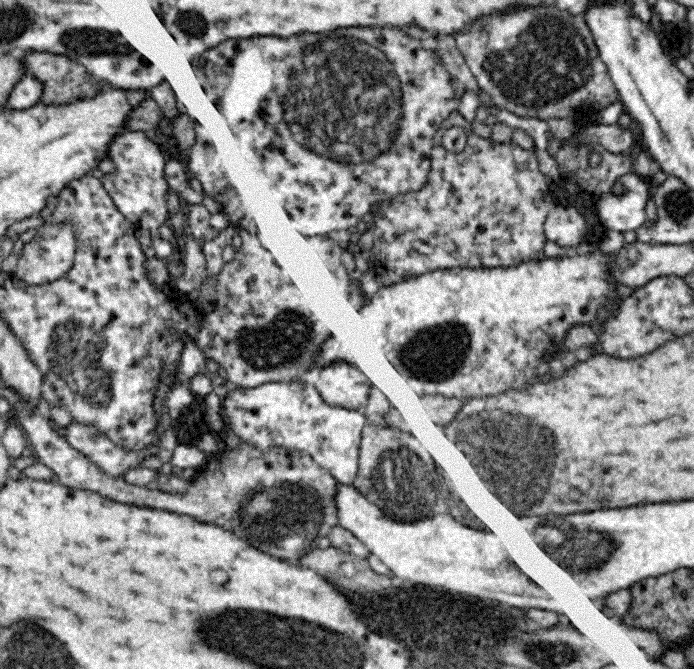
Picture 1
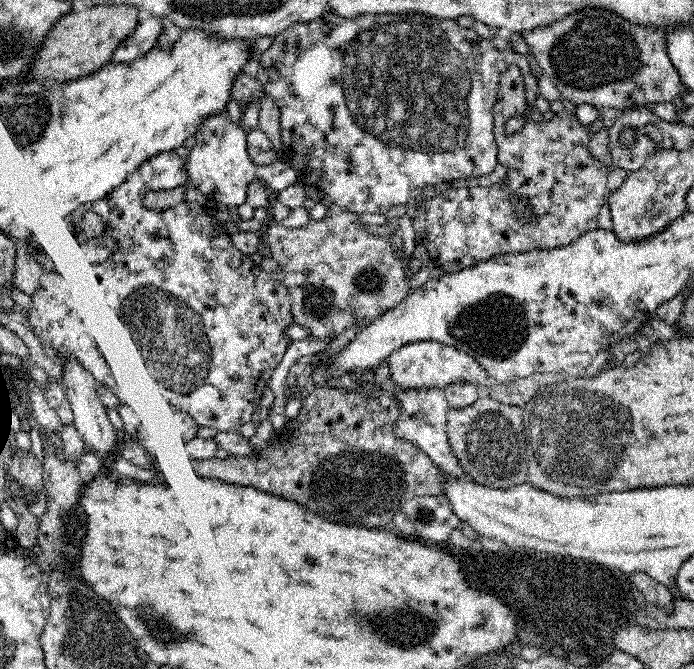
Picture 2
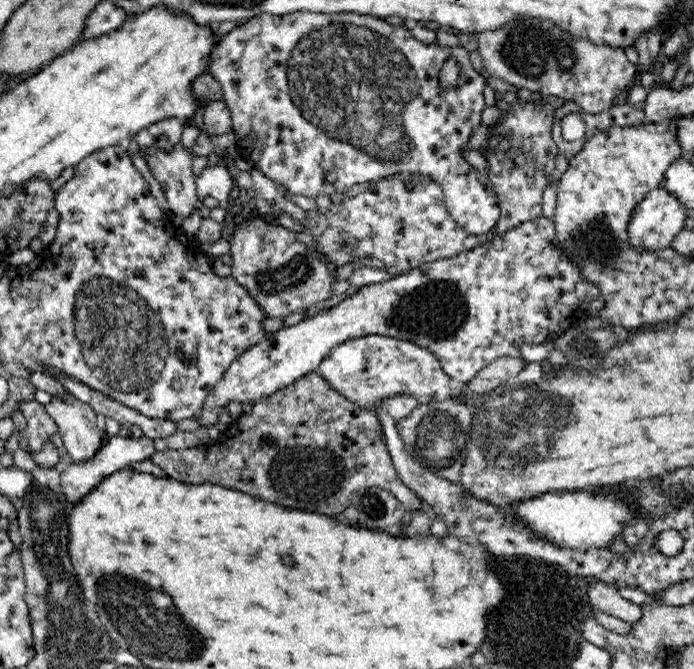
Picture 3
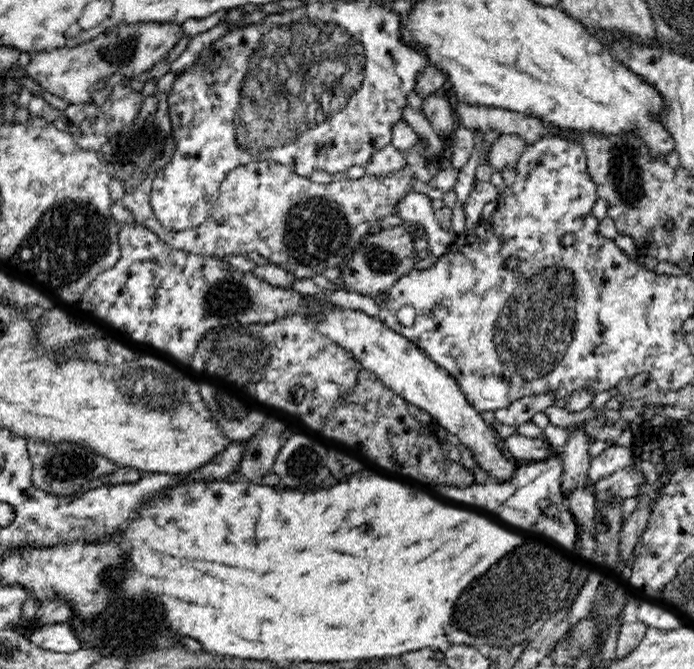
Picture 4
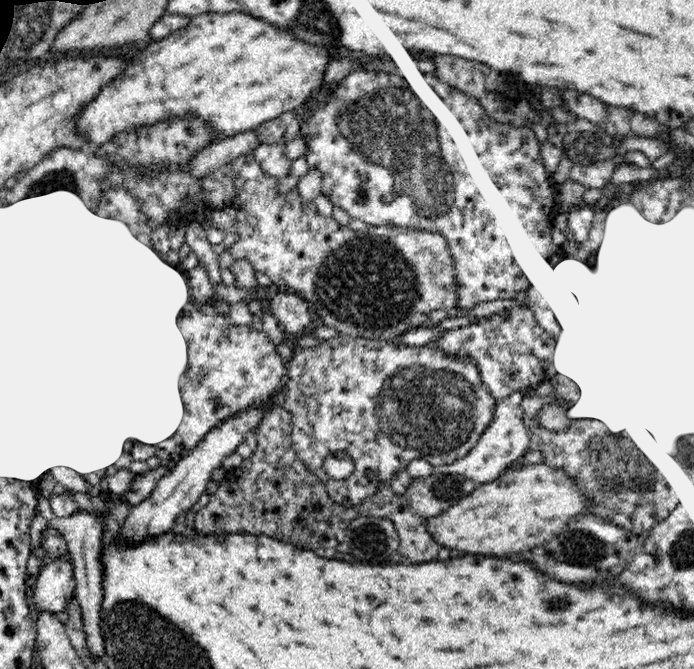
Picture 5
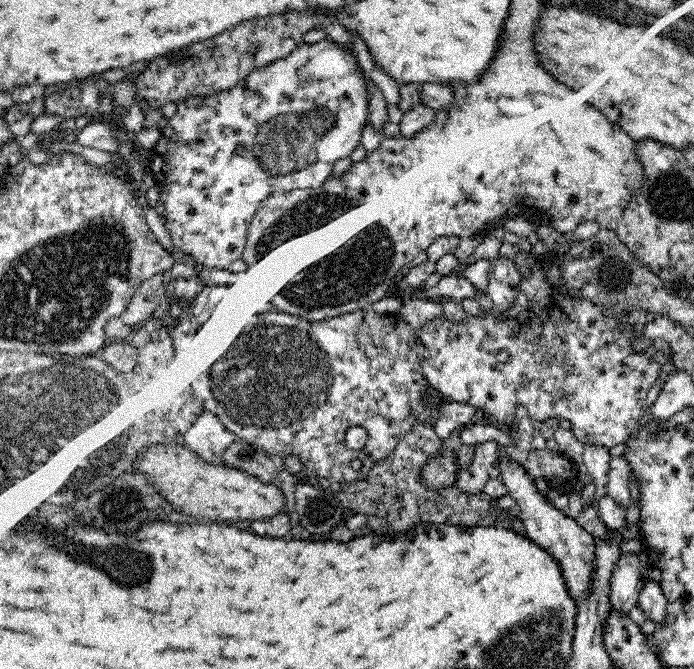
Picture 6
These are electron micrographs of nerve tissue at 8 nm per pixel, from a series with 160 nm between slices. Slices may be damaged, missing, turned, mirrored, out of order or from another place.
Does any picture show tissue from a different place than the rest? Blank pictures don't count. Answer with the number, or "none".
none

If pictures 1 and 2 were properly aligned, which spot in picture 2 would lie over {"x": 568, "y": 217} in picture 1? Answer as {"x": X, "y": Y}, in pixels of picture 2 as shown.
{"x": 626, "y": 193}

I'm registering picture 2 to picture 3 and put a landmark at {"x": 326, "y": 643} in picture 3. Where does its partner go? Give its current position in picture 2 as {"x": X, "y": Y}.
{"x": 374, "y": 655}

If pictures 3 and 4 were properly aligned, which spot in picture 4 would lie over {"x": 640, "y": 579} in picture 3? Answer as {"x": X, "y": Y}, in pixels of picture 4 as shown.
{"x": 32, "y": 550}

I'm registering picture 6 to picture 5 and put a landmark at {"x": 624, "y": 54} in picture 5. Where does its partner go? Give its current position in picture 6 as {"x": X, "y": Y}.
{"x": 106, "y": 8}

